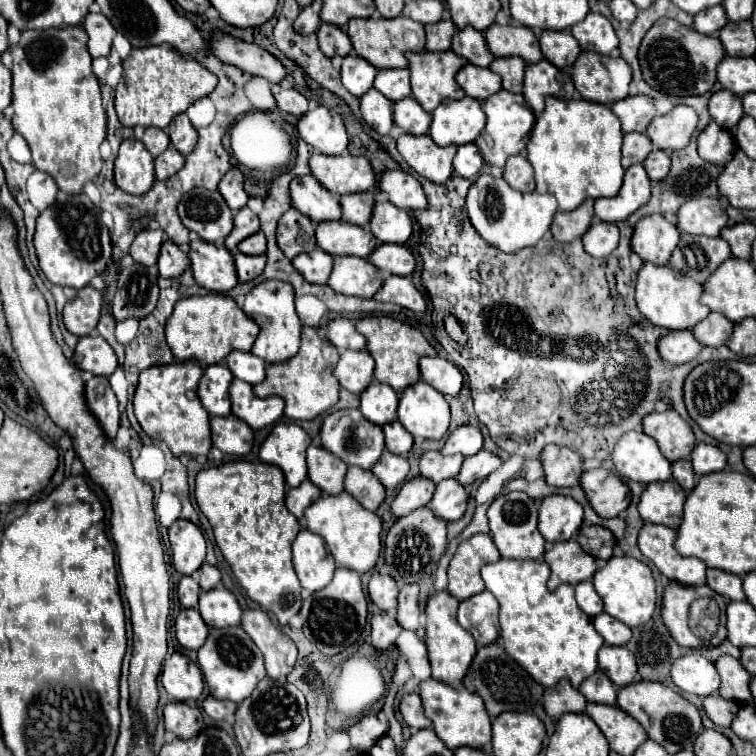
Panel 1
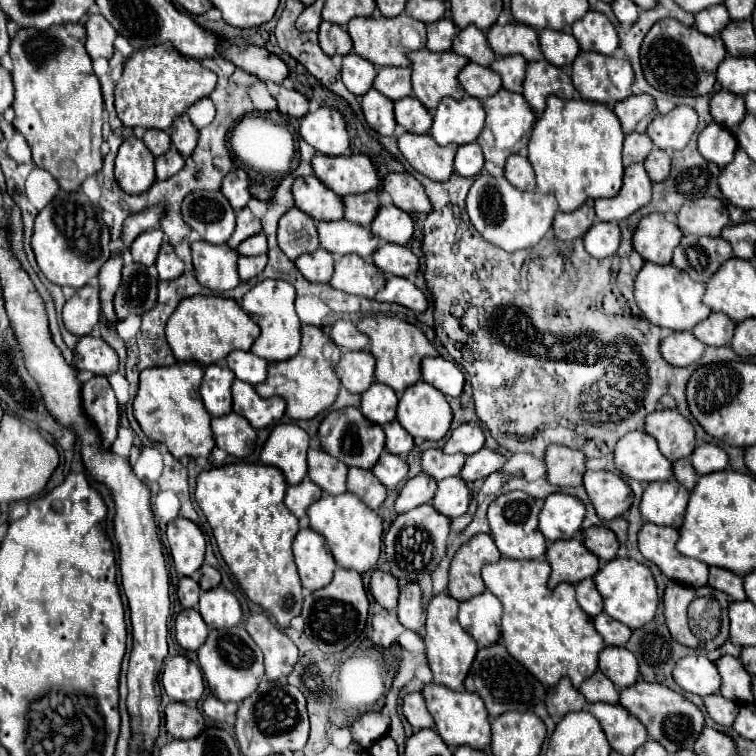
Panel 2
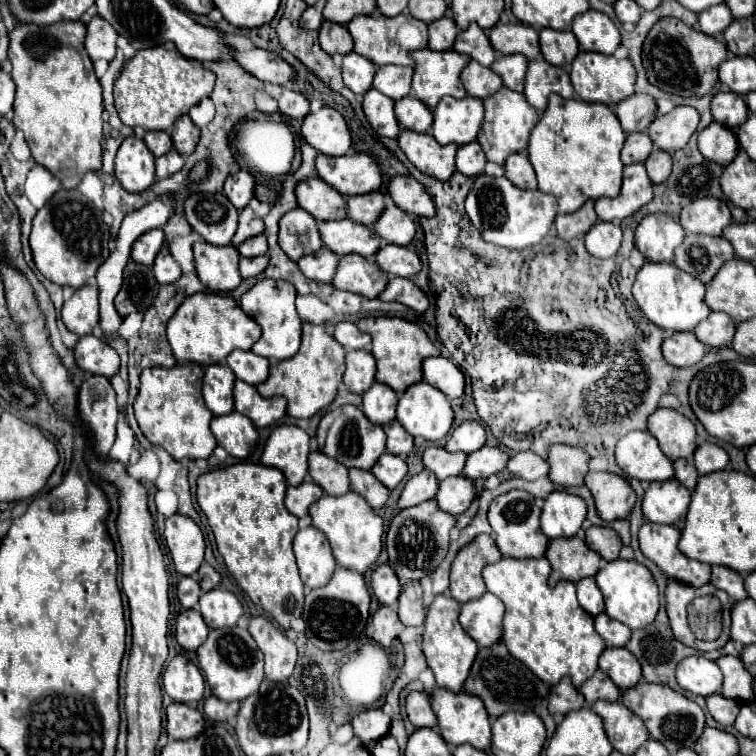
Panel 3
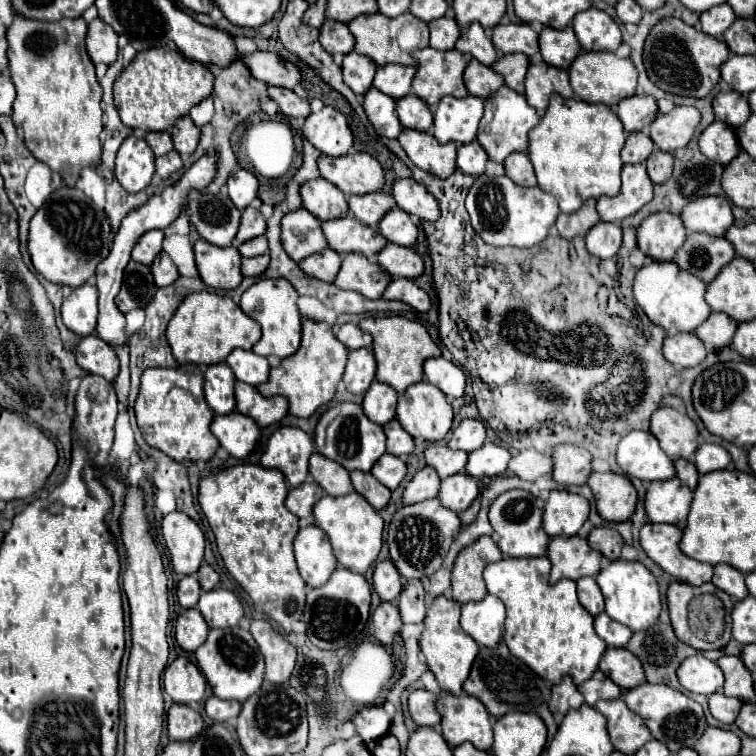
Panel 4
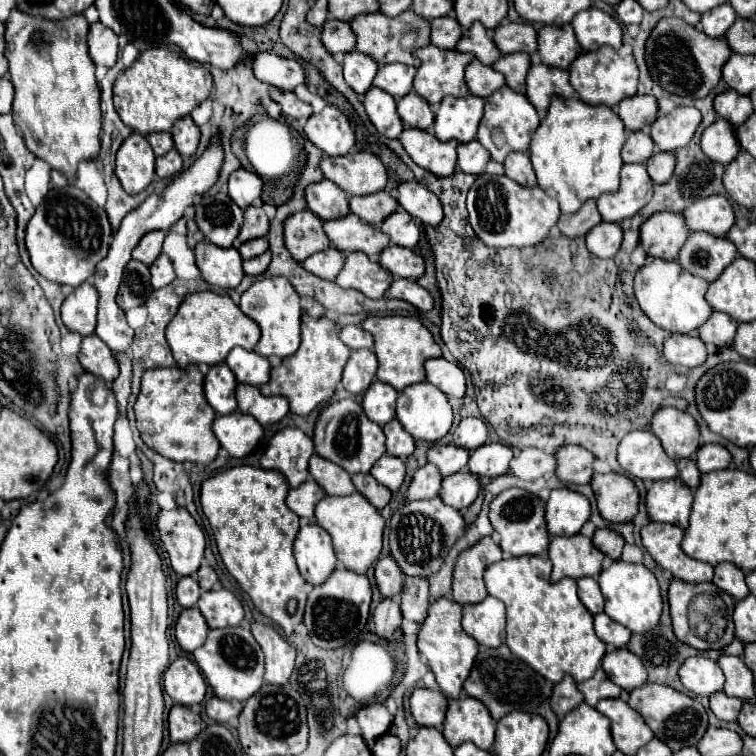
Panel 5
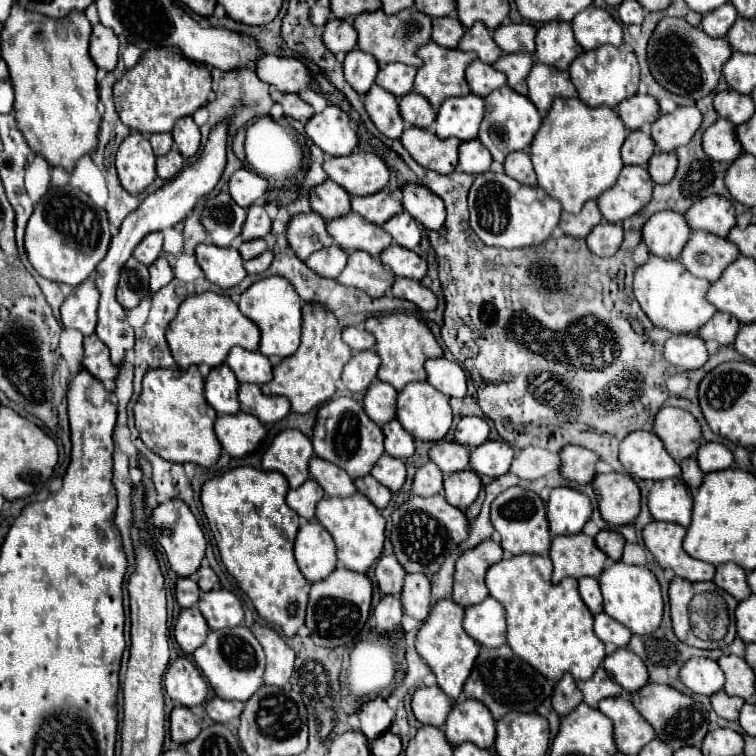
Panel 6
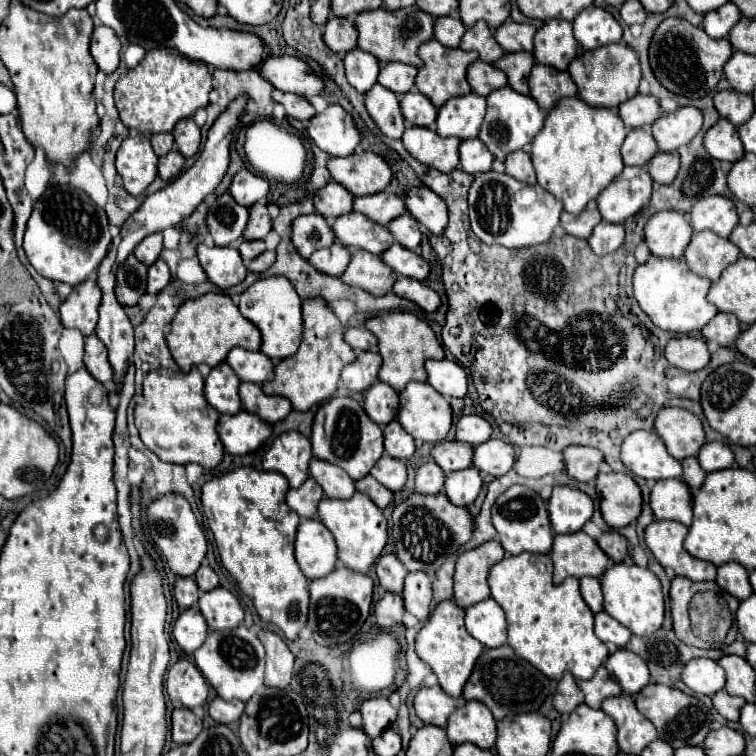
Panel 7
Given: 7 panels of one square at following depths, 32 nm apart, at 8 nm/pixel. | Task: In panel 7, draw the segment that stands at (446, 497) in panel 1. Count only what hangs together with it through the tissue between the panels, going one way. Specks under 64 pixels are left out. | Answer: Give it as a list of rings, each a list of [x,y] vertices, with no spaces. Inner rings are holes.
[[[470,466],[470,468],[448,474],[444,492],[448,494],[452,504],[470,506],[476,500],[476,496],[480,494],[482,484],[484,484],[484,480],[482,480],[480,470],[476,466]]]

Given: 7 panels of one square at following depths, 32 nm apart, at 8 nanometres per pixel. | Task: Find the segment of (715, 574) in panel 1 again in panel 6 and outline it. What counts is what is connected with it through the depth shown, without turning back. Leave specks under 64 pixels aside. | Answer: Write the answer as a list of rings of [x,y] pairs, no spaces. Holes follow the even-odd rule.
[[[720,564],[716,566],[716,576],[714,582],[718,588],[726,590],[732,594],[736,600],[744,600],[752,594],[748,582],[746,582],[746,570],[740,568],[738,564]]]

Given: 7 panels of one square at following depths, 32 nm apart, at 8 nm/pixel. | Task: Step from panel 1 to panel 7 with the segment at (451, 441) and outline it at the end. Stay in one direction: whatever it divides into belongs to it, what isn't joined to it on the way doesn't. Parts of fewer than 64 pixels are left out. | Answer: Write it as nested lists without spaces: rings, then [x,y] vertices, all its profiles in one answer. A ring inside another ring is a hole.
[[[470,414],[470,416],[462,416],[456,424],[456,440],[462,442],[470,442],[470,444],[482,444],[492,436],[492,424],[478,414]]]

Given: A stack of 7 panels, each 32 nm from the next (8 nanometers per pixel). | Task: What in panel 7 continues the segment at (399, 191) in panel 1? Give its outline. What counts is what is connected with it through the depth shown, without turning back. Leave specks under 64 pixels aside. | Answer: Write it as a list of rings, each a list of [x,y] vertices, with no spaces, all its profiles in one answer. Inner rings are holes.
[[[412,188],[406,194],[406,206],[410,214],[424,224],[432,234],[440,236],[444,234],[444,228],[448,226],[448,208],[440,196],[436,196],[430,188]]]

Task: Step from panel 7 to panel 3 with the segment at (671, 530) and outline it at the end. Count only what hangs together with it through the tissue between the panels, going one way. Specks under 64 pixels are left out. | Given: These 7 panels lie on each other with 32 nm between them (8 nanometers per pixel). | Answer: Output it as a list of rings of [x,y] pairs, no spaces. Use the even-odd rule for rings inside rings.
[[[648,522],[640,528],[638,540],[644,556],[650,558],[670,578],[696,588],[710,582],[712,566],[692,560],[678,550],[678,540],[680,540],[678,528]]]

